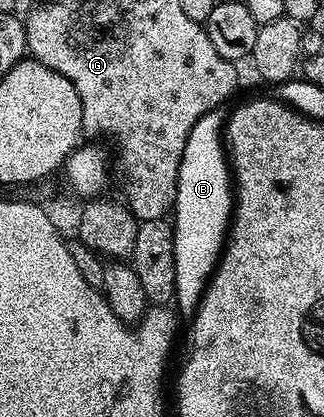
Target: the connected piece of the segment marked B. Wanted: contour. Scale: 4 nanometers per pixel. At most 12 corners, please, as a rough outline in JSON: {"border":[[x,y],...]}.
{"border":[[227,109],[199,118],[179,165],[174,306],[196,317],[226,245]]}

